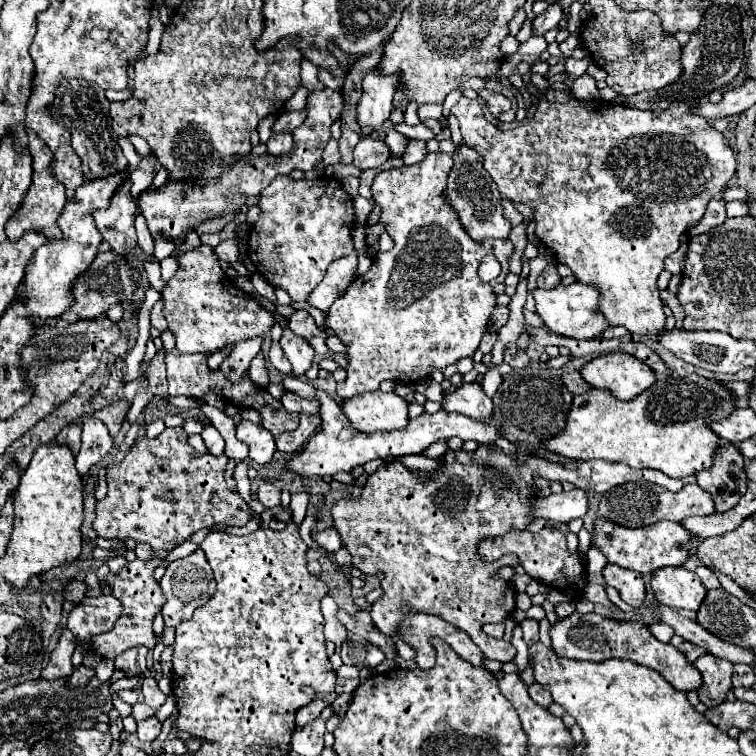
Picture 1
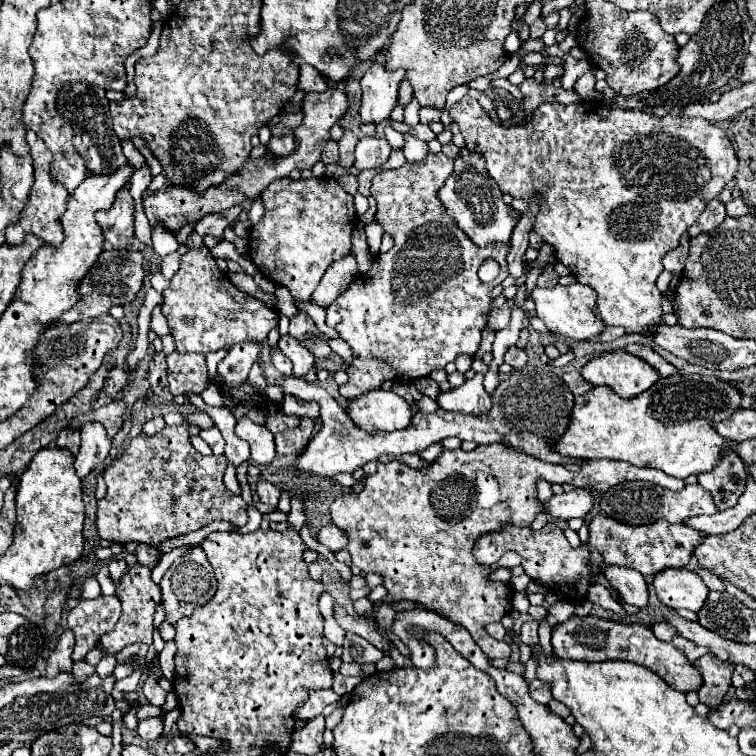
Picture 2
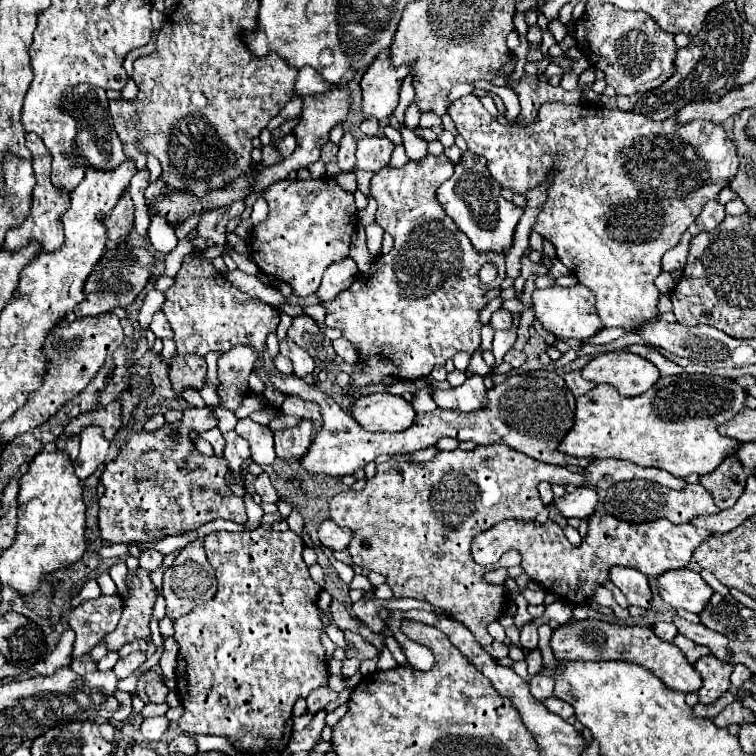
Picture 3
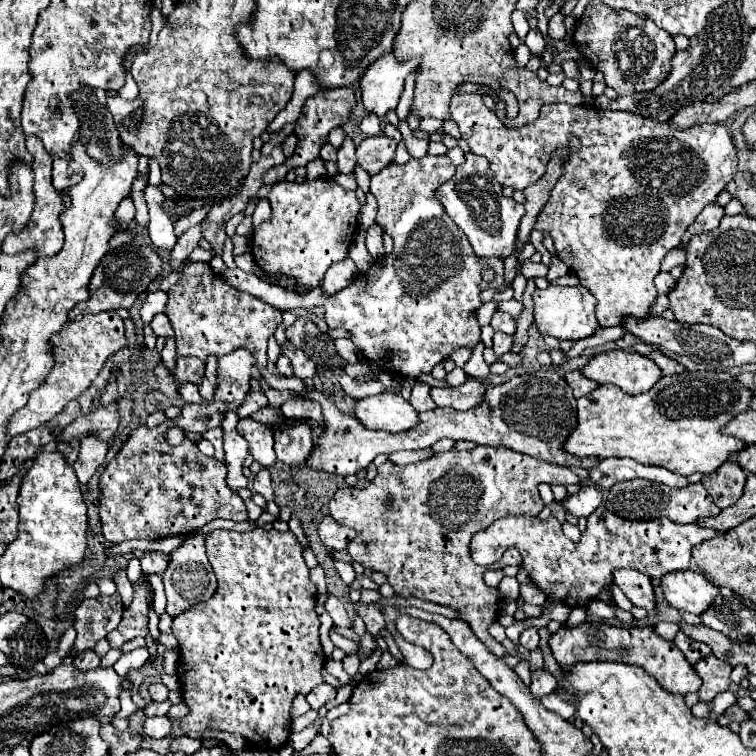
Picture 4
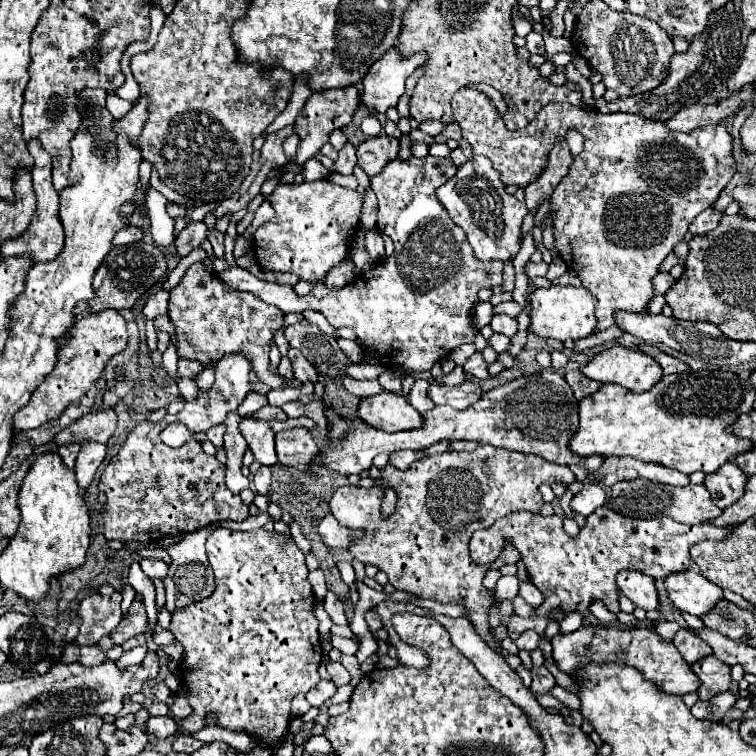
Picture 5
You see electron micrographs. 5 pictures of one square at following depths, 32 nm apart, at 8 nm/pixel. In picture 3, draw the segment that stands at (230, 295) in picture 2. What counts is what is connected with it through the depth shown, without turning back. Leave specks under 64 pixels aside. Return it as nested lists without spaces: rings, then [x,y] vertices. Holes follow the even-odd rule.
[[[186,256],[180,272],[176,274],[174,286],[166,292],[166,304],[162,312],[166,314],[172,330],[178,354],[198,354],[206,356],[208,352],[228,352],[238,344],[256,348],[258,354],[266,350],[266,338],[276,330],[280,322],[280,310],[252,298],[238,288],[230,286],[228,280],[214,270],[210,260]]]

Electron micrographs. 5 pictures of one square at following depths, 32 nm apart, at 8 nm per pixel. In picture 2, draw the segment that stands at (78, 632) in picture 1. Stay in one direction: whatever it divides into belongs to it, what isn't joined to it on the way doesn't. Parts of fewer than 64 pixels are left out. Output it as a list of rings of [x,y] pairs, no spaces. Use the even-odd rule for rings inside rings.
[[[116,596],[82,600],[68,614],[68,628],[76,636],[72,660],[82,660],[96,644],[100,634],[112,630],[120,618],[120,600]]]

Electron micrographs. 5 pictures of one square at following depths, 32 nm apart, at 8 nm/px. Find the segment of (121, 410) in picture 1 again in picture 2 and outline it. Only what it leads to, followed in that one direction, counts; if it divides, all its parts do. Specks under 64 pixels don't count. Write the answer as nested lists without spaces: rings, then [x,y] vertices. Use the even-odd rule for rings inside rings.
[[[114,400],[110,402],[108,406],[102,406],[98,410],[92,410],[92,412],[86,412],[86,414],[80,414],[76,416],[68,428],[82,428],[84,424],[88,424],[90,420],[96,420],[100,424],[104,424],[106,432],[108,432],[108,438],[114,438],[116,432],[122,428],[122,422],[124,422],[124,402],[122,400]]]

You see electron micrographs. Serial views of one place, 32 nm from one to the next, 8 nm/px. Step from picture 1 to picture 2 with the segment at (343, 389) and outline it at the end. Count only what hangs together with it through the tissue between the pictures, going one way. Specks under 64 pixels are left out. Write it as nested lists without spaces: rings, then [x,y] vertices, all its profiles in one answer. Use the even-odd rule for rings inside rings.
[[[428,154],[422,162],[404,164],[396,170],[380,170],[372,180],[372,196],[378,202],[376,222],[394,238],[394,246],[386,254],[378,254],[372,268],[360,274],[346,292],[342,292],[326,308],[326,324],[340,332],[350,348],[354,350],[352,370],[348,370],[348,382],[340,386],[344,398],[354,398],[370,388],[378,388],[384,380],[412,382],[430,376],[434,368],[444,368],[458,354],[474,356],[480,346],[480,332],[486,326],[484,314],[490,310],[490,290],[508,276],[506,254],[510,246],[488,246],[478,248],[468,240],[468,236],[456,226],[456,222],[446,214],[442,202],[438,200],[438,190],[452,174],[454,162],[444,154]],[[484,260],[496,260],[500,264],[500,274],[492,284],[482,284],[478,278],[478,268]]]

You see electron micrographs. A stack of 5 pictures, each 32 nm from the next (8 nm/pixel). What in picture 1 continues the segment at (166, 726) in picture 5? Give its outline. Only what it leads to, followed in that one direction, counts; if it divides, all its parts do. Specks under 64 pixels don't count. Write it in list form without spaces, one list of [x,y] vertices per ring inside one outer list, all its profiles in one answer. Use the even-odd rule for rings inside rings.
[[[152,716],[152,718],[146,718],[146,720],[138,722],[136,736],[138,736],[140,742],[154,742],[160,734],[160,728],[162,728],[162,722],[156,716]]]

